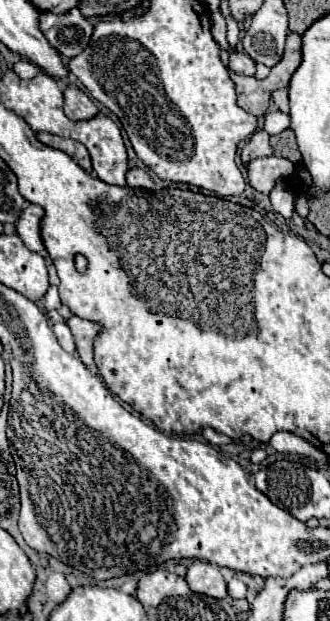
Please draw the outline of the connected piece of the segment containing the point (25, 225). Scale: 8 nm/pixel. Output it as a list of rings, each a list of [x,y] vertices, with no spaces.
[[[28,205],[18,223],[16,223],[16,233],[20,235],[20,239],[24,241],[24,245],[30,249],[30,251],[36,251],[40,253],[42,257],[46,255],[46,247],[44,247],[44,241],[42,241],[42,231],[40,231],[40,225],[42,225],[42,217],[46,215],[46,211],[38,205]]]

